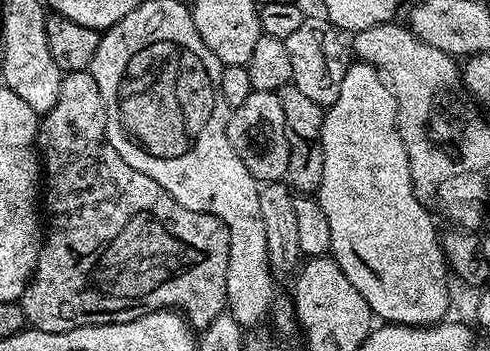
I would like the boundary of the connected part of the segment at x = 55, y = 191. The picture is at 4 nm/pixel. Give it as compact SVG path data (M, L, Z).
M71 70L62 77L59 84L59 100L55 100L55 108L40 115L37 128L37 148L43 159L43 210L49 213L49 226L44 227L41 251L37 257L37 266L29 279L27 288L22 292L19 305L25 313L25 321L32 329L43 332L67 332L80 326L106 326L130 322L144 314L156 310L174 309L180 312L194 331L200 332L208 328L215 316L227 310L227 260L229 259L229 233L224 224L215 216L195 212L191 208L183 208L162 186L155 184L151 176L143 176L143 172L135 172L115 148L107 140L105 125L105 105L99 92L99 84L95 84L95 76L89 70Z

